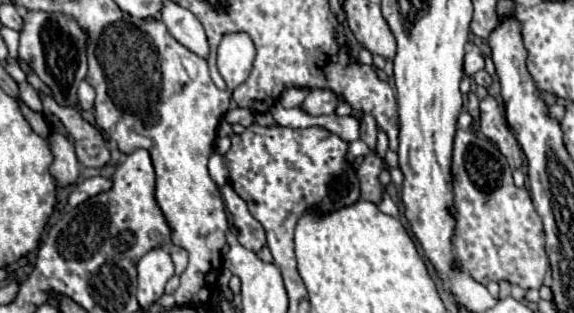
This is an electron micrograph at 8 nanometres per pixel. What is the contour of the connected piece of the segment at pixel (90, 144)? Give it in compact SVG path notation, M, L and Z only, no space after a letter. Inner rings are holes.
M51 97L43 99L43 109L47 115L53 113L61 119L69 135L75 139L77 159L85 167L101 169L109 161L109 151L99 129L86 122L77 109L59 107Z

